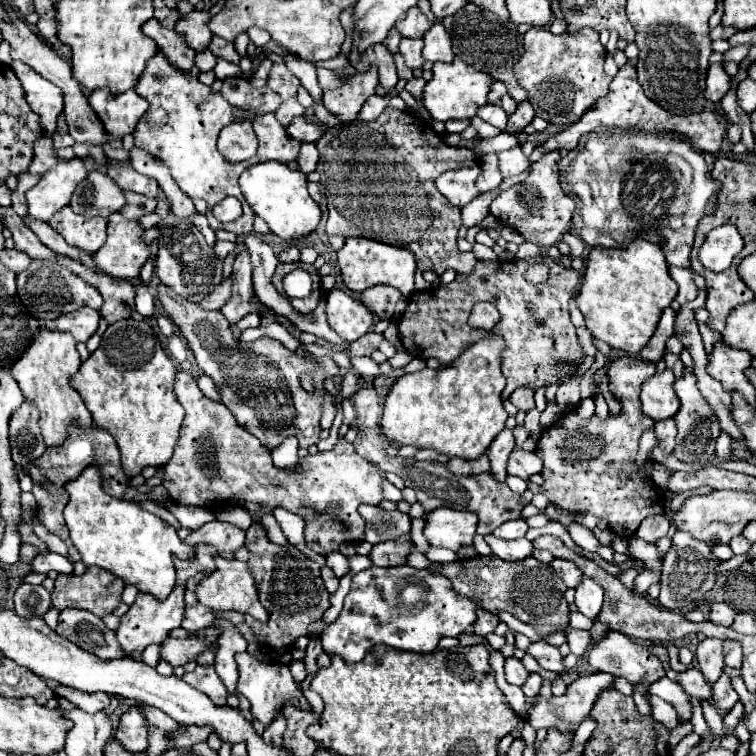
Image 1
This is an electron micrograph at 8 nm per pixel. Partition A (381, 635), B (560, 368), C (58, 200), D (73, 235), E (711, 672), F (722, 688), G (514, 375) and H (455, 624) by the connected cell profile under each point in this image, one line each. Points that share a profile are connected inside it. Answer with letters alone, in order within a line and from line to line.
A H
B G
C
D
E
F

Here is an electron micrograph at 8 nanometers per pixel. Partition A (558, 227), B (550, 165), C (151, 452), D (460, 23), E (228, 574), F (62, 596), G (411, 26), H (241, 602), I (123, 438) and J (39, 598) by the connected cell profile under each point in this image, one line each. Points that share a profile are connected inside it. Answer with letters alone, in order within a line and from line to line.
A B
C I
D
E H
F
G
J

